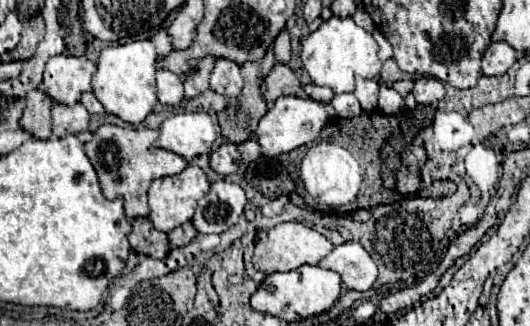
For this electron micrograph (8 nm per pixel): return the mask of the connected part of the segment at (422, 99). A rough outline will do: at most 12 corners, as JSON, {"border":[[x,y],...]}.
{"border":[[418,78],[412,90],[418,104],[444,98],[444,86],[436,78]]}

